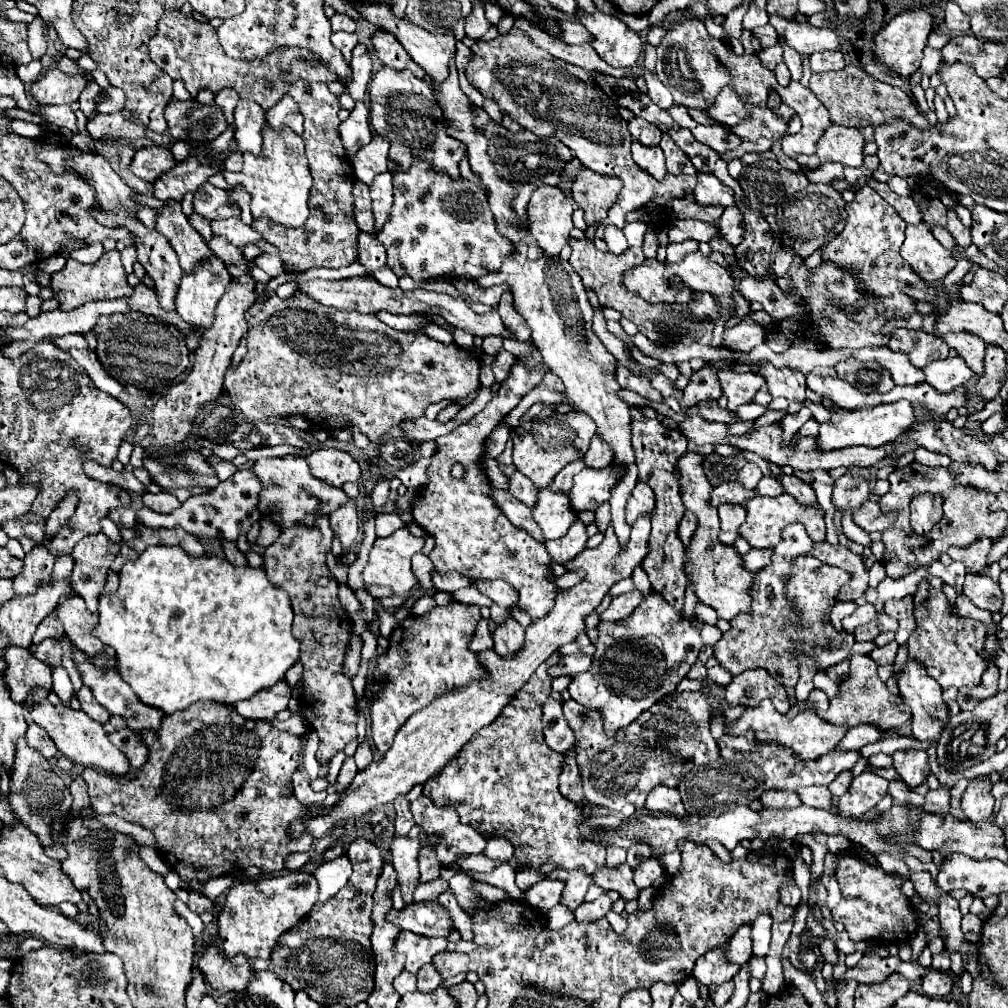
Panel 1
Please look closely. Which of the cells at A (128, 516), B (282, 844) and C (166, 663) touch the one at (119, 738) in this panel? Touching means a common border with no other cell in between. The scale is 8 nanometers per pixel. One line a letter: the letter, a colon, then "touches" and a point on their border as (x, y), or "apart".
A: apart
B: touches (146, 747)
C: apart

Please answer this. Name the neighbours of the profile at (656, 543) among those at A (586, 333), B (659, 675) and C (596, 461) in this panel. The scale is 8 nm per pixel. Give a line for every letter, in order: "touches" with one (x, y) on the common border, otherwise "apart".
A: touches (631, 444)
B: touches (668, 602)
C: apart

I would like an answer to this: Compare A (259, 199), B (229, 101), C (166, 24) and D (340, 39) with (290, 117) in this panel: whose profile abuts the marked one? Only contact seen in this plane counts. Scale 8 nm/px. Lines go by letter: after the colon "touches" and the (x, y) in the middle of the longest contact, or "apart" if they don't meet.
A: touches (286, 125)
B: apart
C: touches (276, 102)
D: apart

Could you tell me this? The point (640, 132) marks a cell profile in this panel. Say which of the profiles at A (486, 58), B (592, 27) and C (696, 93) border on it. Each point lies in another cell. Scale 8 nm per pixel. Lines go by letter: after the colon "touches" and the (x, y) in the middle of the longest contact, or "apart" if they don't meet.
A: touches (629, 131)
B: apart
C: apart

